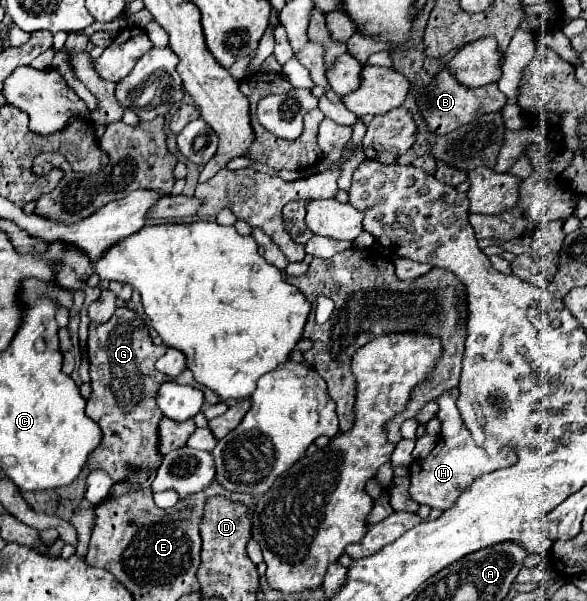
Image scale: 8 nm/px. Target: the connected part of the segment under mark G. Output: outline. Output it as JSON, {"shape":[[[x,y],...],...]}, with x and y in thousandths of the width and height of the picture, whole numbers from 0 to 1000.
{"shape":[[[198,512],[194,526],[177,539],[153,539],[150,546],[150,599],[153,599],[153,629],[157,629],[157,656],[147,669],[147,689],[170,705],[174,712],[174,739],[170,745],[153,759],[150,779],[153,782],[177,782],[191,802],[215,802],[215,795],[228,782],[259,782],[266,785],[276,769],[276,755],[269,749],[273,725],[269,725],[269,702],[279,696],[279,689],[266,676],[266,652],[273,639],[283,632],[279,622],[266,619],[262,606],[266,599],[283,586],[283,576],[262,576],[252,546],[245,542],[242,529],[215,512]]]}

